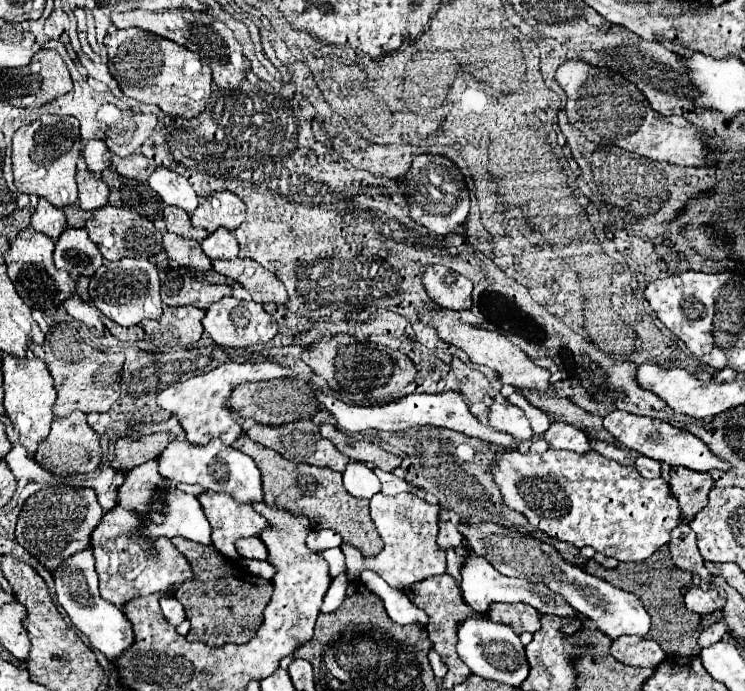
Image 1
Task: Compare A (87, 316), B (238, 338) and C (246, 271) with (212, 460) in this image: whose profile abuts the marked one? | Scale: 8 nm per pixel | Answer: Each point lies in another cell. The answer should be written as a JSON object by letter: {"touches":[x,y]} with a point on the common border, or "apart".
{"A":"apart","B":"apart","C":"apart"}

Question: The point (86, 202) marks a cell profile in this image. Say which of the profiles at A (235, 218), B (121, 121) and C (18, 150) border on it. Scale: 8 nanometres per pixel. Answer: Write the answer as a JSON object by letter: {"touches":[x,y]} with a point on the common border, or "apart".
{"A":"apart","B":"apart","C":{"touches":[76,186]}}

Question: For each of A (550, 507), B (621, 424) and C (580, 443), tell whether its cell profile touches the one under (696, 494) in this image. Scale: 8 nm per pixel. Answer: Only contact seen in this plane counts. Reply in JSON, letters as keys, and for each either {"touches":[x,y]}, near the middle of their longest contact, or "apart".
{"A":{"touches":[678,506]},"B":{"touches":[691,469]},"C":"apart"}

